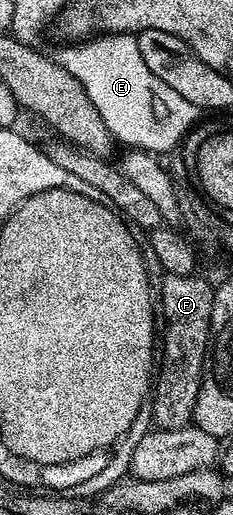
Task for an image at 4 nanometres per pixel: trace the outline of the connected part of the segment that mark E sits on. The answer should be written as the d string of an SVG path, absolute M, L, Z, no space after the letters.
M99 34L86 42L76 44L79 44L76 48L67 48L58 54L57 61L69 74L73 74L73 78L81 82L89 102L93 102L97 114L101 114L105 126L118 143L120 140L123 144L131 144L127 146L132 149L152 154L171 152L175 147L176 151L184 143L185 137L197 123L195 117L197 109L193 106L193 102L185 102L185 98L177 94L177 90L165 86L165 82L161 82L161 78L157 78L157 74L153 74L153 70L145 66L145 58L141 58L139 41L134 35Z

